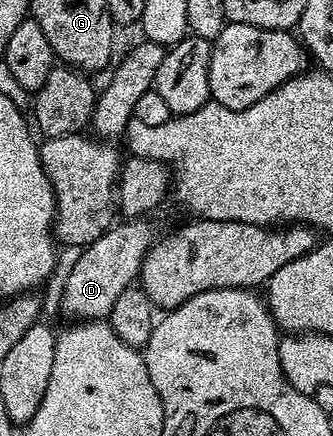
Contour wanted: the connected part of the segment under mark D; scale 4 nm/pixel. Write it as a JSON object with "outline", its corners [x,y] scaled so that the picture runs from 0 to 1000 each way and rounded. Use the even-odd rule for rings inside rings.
{"outline":[[[399,498],[330,521],[321,537],[297,544],[240,578],[219,603],[195,661],[183,667],[183,695],[207,711],[210,734],[303,736],[327,725],[357,672],[414,647],[423,601],[465,555],[465,537],[423,498]],[[375,509],[375,511],[363,511]]]}

